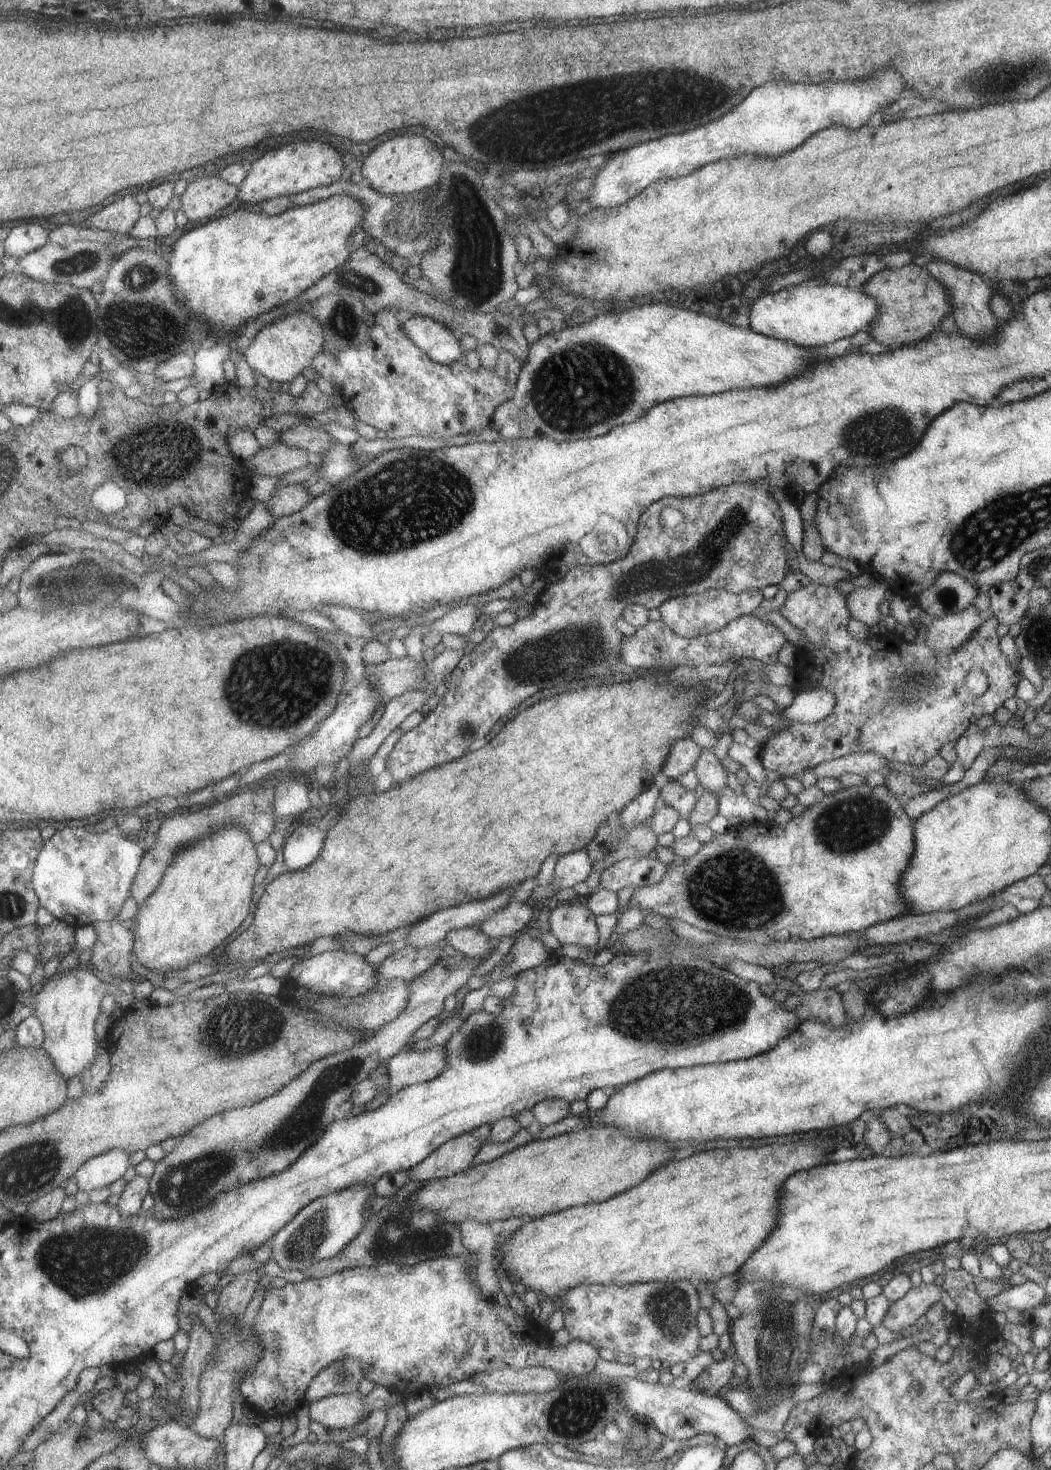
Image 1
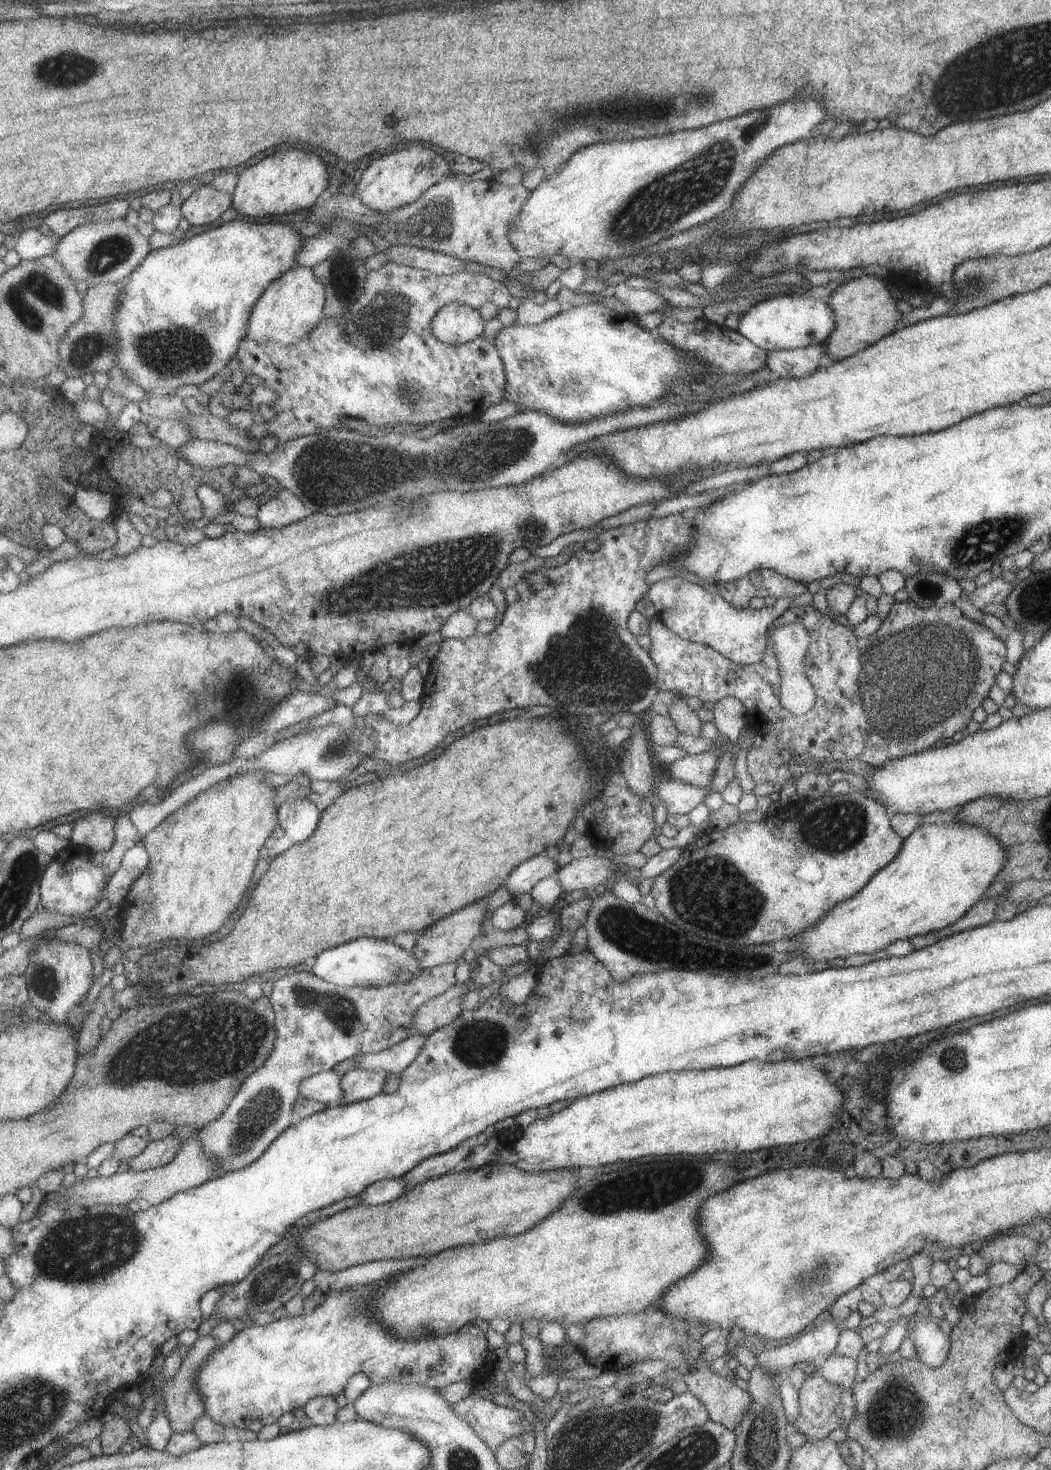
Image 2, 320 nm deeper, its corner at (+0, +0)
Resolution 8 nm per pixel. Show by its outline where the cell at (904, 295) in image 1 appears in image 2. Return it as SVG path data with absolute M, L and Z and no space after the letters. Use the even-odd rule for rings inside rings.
M861 275L859 278L841 283L828 296L825 303L832 312L834 325L824 340L824 353L829 359L838 361L862 351L880 338L897 330L900 313L895 309L896 300L889 294L887 284L875 275Z

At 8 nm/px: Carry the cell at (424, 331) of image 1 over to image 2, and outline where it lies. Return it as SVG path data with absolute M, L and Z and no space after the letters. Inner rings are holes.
M445 303L430 320L433 336L440 343L460 345L479 338L485 321L475 305Z

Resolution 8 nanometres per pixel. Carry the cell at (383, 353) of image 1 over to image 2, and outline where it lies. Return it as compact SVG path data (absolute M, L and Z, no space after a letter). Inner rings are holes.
M387 261L378 269L367 272L366 280L364 282L363 292L359 293L357 300L351 301L347 305L346 311L343 311L337 318L325 317L323 318L304 336L296 340L293 344L284 345L277 341L257 341L244 338L239 343L238 350L235 351L234 357L241 362L239 370L246 374L255 374L257 378L261 378L263 386L275 392L275 400L267 405L273 410L273 417L266 422L265 428L267 435L273 436L277 443L286 443L291 439L302 437L305 435L313 435L323 428L332 428L331 426L337 424L337 417L351 417L359 419L367 425L375 425L376 427L393 427L398 424L420 424L420 426L429 426L431 423L436 423L438 420L455 418L455 417L469 417L479 416L489 406L499 404L503 398L503 387L506 383L504 375L504 368L499 358L497 349L492 344L492 341L486 341L481 338L471 339L470 341L461 343L460 345L448 345L440 343L430 329L430 320L432 316L445 303L464 303L470 305L480 305L486 301L491 301L495 306L507 307L509 299L512 296L508 288L501 281L495 281L484 274L470 273L468 271L461 271L460 273L453 273L452 275L436 275L425 269L416 269L405 265L397 264L393 261Z

